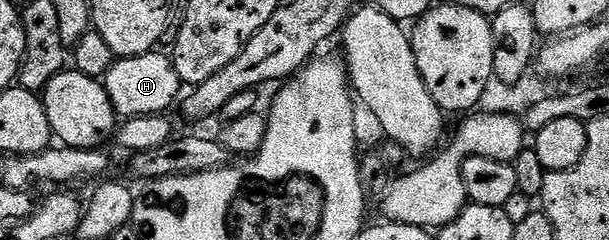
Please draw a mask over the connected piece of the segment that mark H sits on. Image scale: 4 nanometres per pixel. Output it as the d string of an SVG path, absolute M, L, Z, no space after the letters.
M160 50L117 59L104 75L102 83L117 117L120 118L158 116L167 113L169 111L167 108L175 102L176 95L178 100L182 92L178 70L174 70L171 55L164 53L163 56Z

